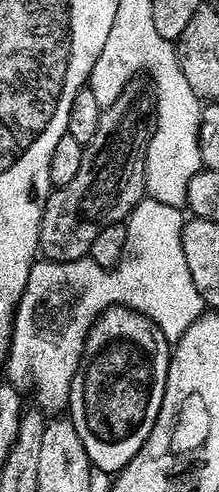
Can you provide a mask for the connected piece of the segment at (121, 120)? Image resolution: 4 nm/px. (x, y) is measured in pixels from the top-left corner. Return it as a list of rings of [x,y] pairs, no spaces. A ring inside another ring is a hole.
[[[130,87],[124,89],[115,99],[115,103],[104,106],[101,126],[90,145],[84,146],[83,163],[79,163],[79,172],[71,183],[56,186],[50,192],[45,210],[41,216],[39,227],[39,253],[47,261],[79,260],[88,254],[91,243],[95,243],[95,235],[103,231],[108,225],[121,223],[128,218],[129,212],[146,196],[145,191],[145,152],[149,146],[151,132],[150,120],[155,105],[141,89]]]

